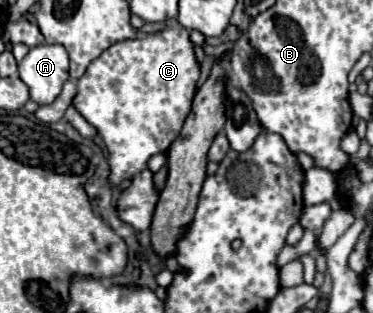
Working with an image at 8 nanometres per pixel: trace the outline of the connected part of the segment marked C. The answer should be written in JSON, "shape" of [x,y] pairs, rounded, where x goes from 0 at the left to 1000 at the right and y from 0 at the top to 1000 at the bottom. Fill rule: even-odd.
{"shape":[[[493,86],[445,93],[386,125],[327,131],[284,157],[284,169],[263,182],[263,195],[241,201],[225,246],[209,252],[209,304],[198,310],[198,342],[231,374],[236,393],[263,412],[263,431],[279,444],[295,482],[295,578],[306,591],[322,591],[327,578],[391,540],[391,521],[408,495],[450,482],[461,444],[477,438],[488,393],[504,367],[504,335],[515,329],[531,246],[536,208],[520,188],[520,150]]]}

